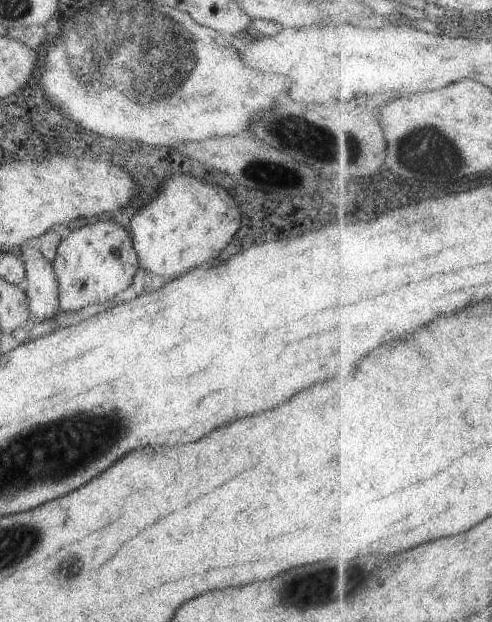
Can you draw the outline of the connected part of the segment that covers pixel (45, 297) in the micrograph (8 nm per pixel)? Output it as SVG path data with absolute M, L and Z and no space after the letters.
M24 242L18 257L24 267L24 294L29 302L29 314L36 320L50 319L59 308L59 290L52 265L38 250Z

